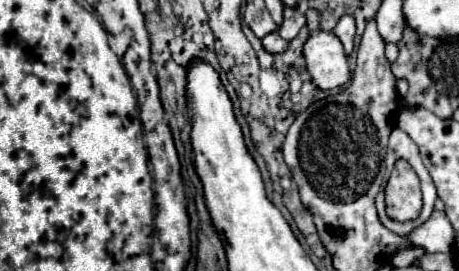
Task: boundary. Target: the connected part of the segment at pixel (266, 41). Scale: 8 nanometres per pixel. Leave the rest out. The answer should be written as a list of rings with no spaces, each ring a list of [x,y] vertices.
[[[271,32],[271,34],[267,34],[263,40],[263,48],[267,50],[267,52],[271,52],[271,54],[279,54],[279,52],[285,52],[287,50],[287,46],[289,46],[289,42],[287,40],[283,40],[277,32]]]

